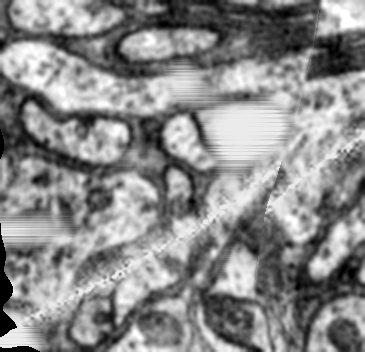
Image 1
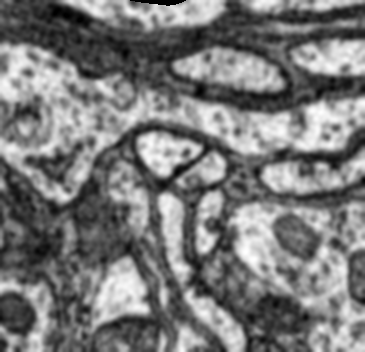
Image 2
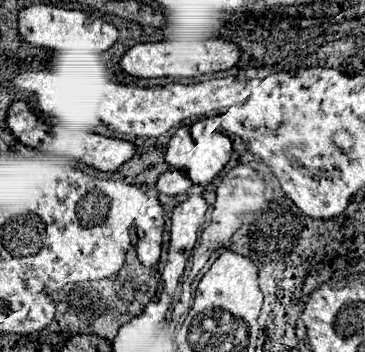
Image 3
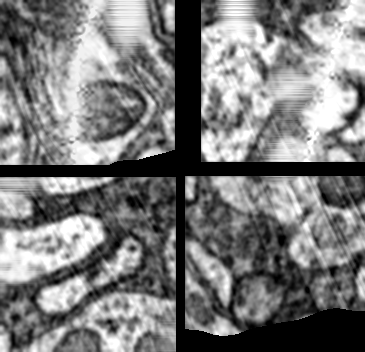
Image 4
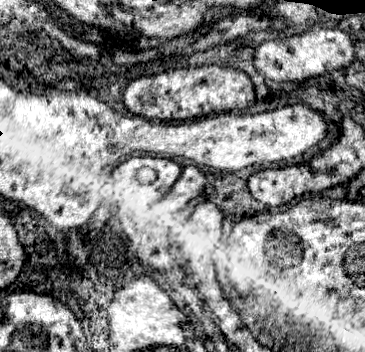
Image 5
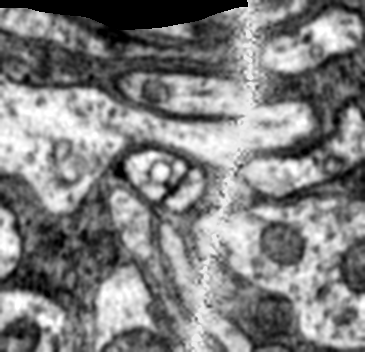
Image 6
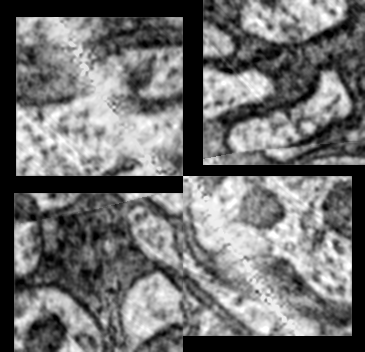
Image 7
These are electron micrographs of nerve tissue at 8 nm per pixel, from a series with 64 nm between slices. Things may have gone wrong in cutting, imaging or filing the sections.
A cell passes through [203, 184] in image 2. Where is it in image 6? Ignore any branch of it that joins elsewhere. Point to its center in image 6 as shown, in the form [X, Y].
[187, 193]

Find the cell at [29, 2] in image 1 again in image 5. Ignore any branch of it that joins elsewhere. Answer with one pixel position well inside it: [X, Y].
[321, 49]

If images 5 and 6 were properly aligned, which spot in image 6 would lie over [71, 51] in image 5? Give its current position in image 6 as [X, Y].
[72, 53]

